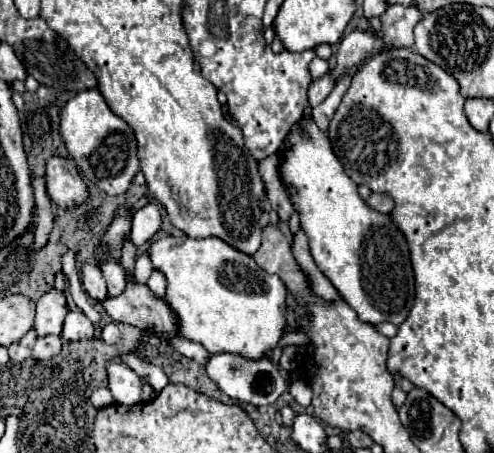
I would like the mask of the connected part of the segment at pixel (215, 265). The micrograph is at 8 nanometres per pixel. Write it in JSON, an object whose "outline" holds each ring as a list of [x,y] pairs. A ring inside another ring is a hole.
{"outline":[[[188,235],[182,237],[164,237],[150,245],[150,257],[154,269],[164,271],[168,279],[166,289],[166,301],[170,303],[172,311],[178,317],[180,325],[180,337],[196,341],[206,347],[208,353],[234,353],[234,355],[246,355],[246,359],[262,359],[268,351],[278,347],[280,337],[286,333],[286,287],[280,281],[278,275],[270,275],[262,271],[260,279],[260,267],[256,261],[230,247],[218,237],[208,239],[192,239]]]}

